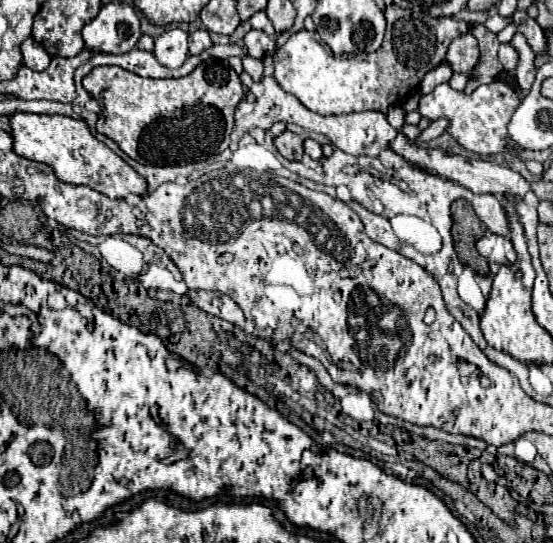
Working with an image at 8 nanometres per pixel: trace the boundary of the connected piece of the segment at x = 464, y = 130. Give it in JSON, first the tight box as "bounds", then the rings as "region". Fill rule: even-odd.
{"bounds":[418,82,520,154],"region":[[[504,82],[481,85],[470,95],[452,90],[450,84],[440,84],[430,94],[424,94],[420,98],[418,110],[424,118],[430,118],[430,120],[438,120],[438,118],[446,116],[450,120],[447,132],[466,150],[472,150],[476,154],[498,154],[498,152],[506,150],[506,146],[504,146],[506,142],[514,144],[508,138],[506,124],[510,122],[510,116],[514,114],[518,104],[520,104],[520,100],[518,100],[516,90],[506,86]],[[478,118],[480,118],[480,122],[478,122]]]}

